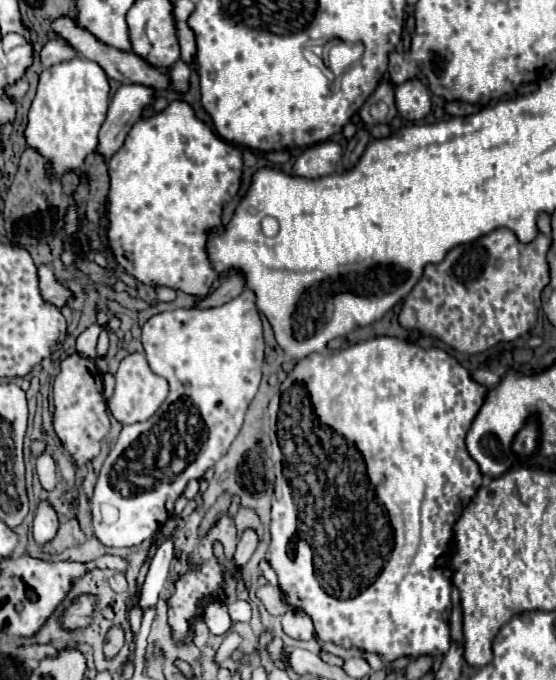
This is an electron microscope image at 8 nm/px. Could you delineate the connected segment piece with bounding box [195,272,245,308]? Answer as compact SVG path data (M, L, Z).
M229 272L227 278L223 278L223 282L219 284L219 288L211 292L211 296L197 298L195 308L215 308L215 306L223 306L225 302L229 302L235 296L239 296L243 292L243 288L245 288L243 278L239 274L235 274L235 272Z

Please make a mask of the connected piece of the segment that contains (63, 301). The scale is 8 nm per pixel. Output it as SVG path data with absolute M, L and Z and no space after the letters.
M39 266L39 288L43 298L57 308L63 308L69 304L69 300L73 300L73 292L65 284L61 284L47 266Z

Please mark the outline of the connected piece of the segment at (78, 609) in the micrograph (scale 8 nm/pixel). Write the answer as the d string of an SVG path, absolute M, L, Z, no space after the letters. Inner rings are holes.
M81 596L79 600L75 600L75 604L65 612L63 616L63 626L67 630L79 628L79 626L87 626L91 620L91 614L95 610L95 598L93 596Z

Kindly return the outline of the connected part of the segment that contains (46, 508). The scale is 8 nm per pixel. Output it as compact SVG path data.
M41 500L39 508L35 512L35 520L33 520L33 536L35 536L35 540L39 544L49 542L55 536L57 526L59 526L59 518L57 518L55 508L51 506L51 502Z

